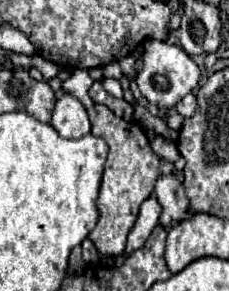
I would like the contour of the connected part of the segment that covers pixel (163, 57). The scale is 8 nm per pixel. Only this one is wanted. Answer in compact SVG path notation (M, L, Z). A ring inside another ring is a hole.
M146 40L144 42L144 54L142 54L142 70L136 70L134 66L134 56L126 56L120 60L120 68L122 68L122 74L124 76L130 76L136 80L142 96L158 106L158 108L174 108L174 104L190 94L196 86L198 86L198 80L200 80L200 70L196 66L196 62L180 48L180 46L174 46L174 44L168 44L168 42L160 42L160 40Z

